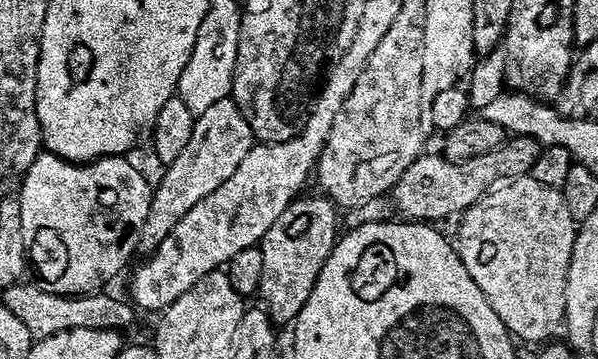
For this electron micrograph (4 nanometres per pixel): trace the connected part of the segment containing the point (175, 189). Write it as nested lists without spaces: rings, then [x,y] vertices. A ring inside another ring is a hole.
[[[229,99],[214,103],[210,111],[201,115],[194,127],[194,135],[190,135],[190,147],[186,147],[186,151],[178,155],[173,165],[167,166],[165,173],[168,174],[161,179],[160,185],[158,181],[155,186],[150,219],[140,240],[140,249],[148,255],[155,253],[156,248],[166,239],[166,235],[170,235],[174,227],[178,227],[178,223],[182,223],[182,219],[186,219],[186,215],[190,215],[194,207],[198,207],[198,203],[214,195],[214,191],[218,191],[222,183],[234,179],[234,171],[242,167],[253,144],[252,128],[246,123],[235,101]]]

